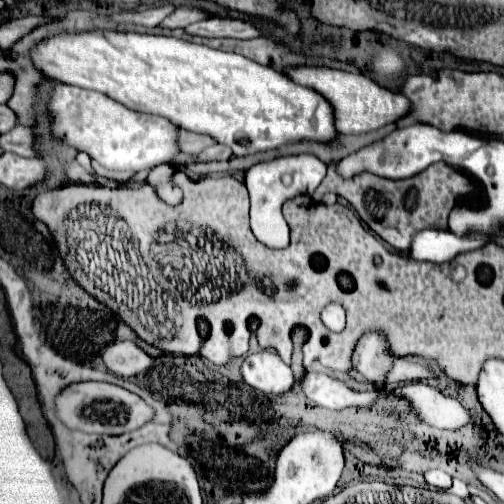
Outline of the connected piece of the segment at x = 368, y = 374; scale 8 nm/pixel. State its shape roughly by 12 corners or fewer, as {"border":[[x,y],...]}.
{"border":[[368,329],[354,347],[352,369],[384,389],[396,359],[388,337]]}

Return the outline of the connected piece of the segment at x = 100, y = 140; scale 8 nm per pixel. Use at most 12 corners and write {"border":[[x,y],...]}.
{"border":[[56,85],[56,141],[110,171],[180,153],[176,123]]}

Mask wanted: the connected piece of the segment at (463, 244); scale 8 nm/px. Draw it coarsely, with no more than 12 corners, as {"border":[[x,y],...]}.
{"border":[[422,229],[412,237],[410,259],[448,263],[476,251],[482,237]]}

